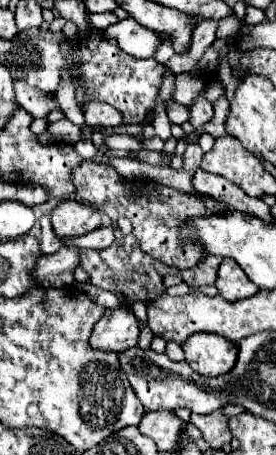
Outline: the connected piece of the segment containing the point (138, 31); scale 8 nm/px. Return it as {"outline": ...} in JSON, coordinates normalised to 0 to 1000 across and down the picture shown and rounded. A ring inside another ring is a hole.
{"outline":[[[460,40],[380,62],[380,84],[409,84],[424,101],[482,127],[547,127],[576,101],[562,70],[533,70],[504,48]]]}

